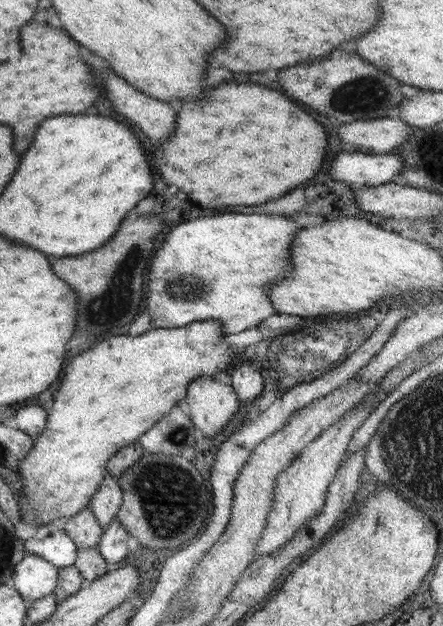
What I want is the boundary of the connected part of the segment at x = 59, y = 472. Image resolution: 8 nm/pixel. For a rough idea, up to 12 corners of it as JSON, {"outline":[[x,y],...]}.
{"outline":[[217,320],[111,336],[63,370],[20,520],[84,510],[106,462],[233,358]]}

